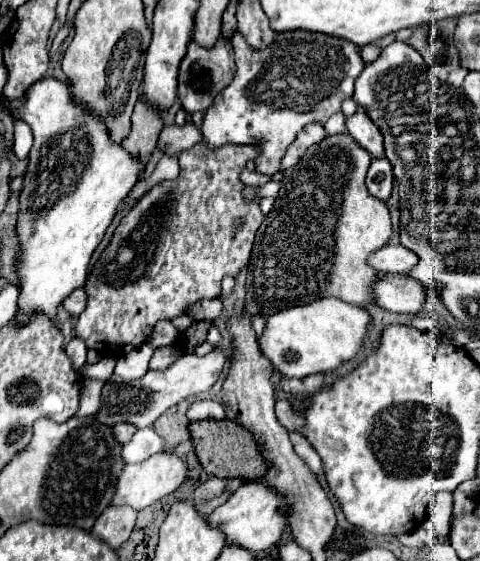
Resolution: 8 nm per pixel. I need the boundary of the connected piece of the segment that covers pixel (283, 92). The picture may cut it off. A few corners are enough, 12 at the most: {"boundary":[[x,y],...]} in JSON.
{"boundary":[[235,32],[237,72],[207,108],[209,148],[257,144],[275,174],[365,68],[341,38]]}

